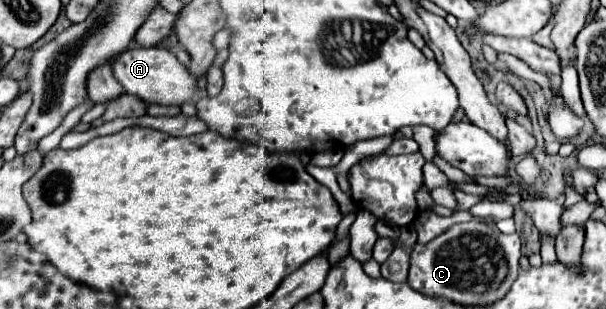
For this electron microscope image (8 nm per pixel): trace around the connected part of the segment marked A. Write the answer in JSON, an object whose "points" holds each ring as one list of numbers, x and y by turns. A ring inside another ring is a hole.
{"points":[[133,47,119,53,111,63,113,75,123,85,123,89,131,95,137,95,145,103,157,105,183,105,193,99,195,93,195,77,187,71,185,65,165,47]]}

